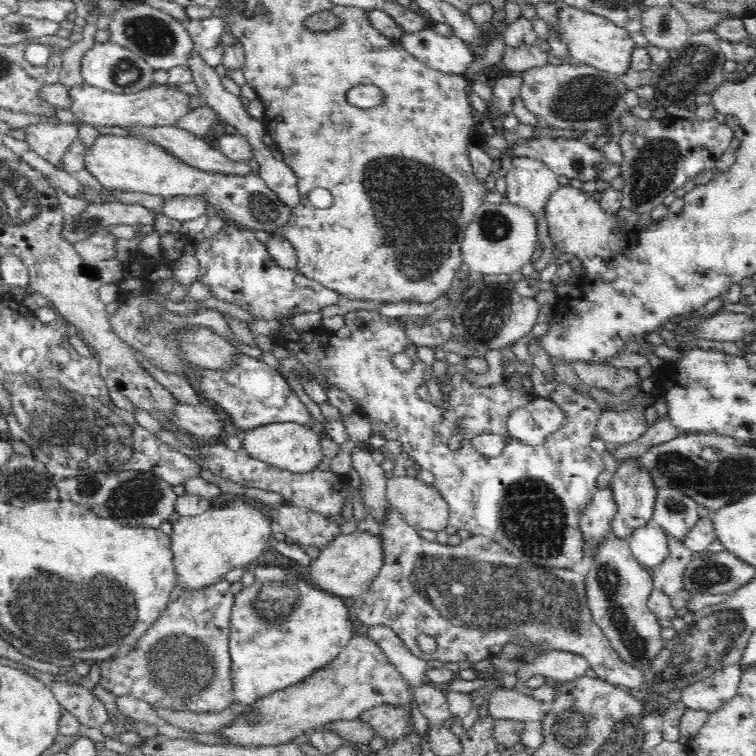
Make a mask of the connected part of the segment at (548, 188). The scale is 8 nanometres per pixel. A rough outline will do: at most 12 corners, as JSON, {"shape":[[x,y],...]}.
{"shape":[[514,157],[503,200],[544,220],[561,186],[530,157]]}

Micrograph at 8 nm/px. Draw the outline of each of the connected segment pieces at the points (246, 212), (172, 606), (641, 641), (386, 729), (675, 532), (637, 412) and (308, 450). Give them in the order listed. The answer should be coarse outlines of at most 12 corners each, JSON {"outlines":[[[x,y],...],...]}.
{"outlines":[[[100,134],[85,169],[106,189],[204,196],[228,223],[274,233],[292,211],[258,175],[188,167]],[[224,578],[182,591],[100,686],[158,709],[234,702]],[[605,536],[585,589],[619,656],[646,672],[664,644],[652,571]],[[378,705],[359,720],[378,737],[402,739],[410,719],[404,708]],[[657,487],[652,524],[681,540],[699,521],[698,500]],[[644,409],[604,410],[597,438],[636,440],[647,428]],[[298,423],[241,435],[252,459],[292,473],[322,462],[321,434]]]}

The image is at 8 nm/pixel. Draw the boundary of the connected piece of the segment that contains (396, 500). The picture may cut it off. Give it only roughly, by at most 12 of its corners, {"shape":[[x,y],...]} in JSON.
{"shape":[[416,475],[388,479],[391,511],[410,526],[438,532],[448,503]]}

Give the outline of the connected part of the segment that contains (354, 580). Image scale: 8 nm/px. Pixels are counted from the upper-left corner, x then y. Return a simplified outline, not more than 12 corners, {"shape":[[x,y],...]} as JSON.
{"shape":[[342,533],[311,560],[316,586],[351,601],[384,566],[384,539]]}

